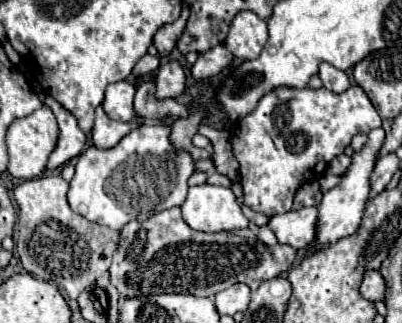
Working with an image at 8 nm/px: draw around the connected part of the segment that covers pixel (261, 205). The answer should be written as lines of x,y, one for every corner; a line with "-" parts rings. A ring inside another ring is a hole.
356,84
342,94
334,94
326,88
320,90
276,88
268,92
258,102
258,106
236,124
232,138
232,150
236,160
240,162
240,184
244,188
246,206
268,216
288,212
292,208
292,200
298,188
308,180
318,180
324,174
330,160
346,150
354,134
364,130
374,130
380,126
382,126
382,118
378,116
376,108
368,100
366,92

